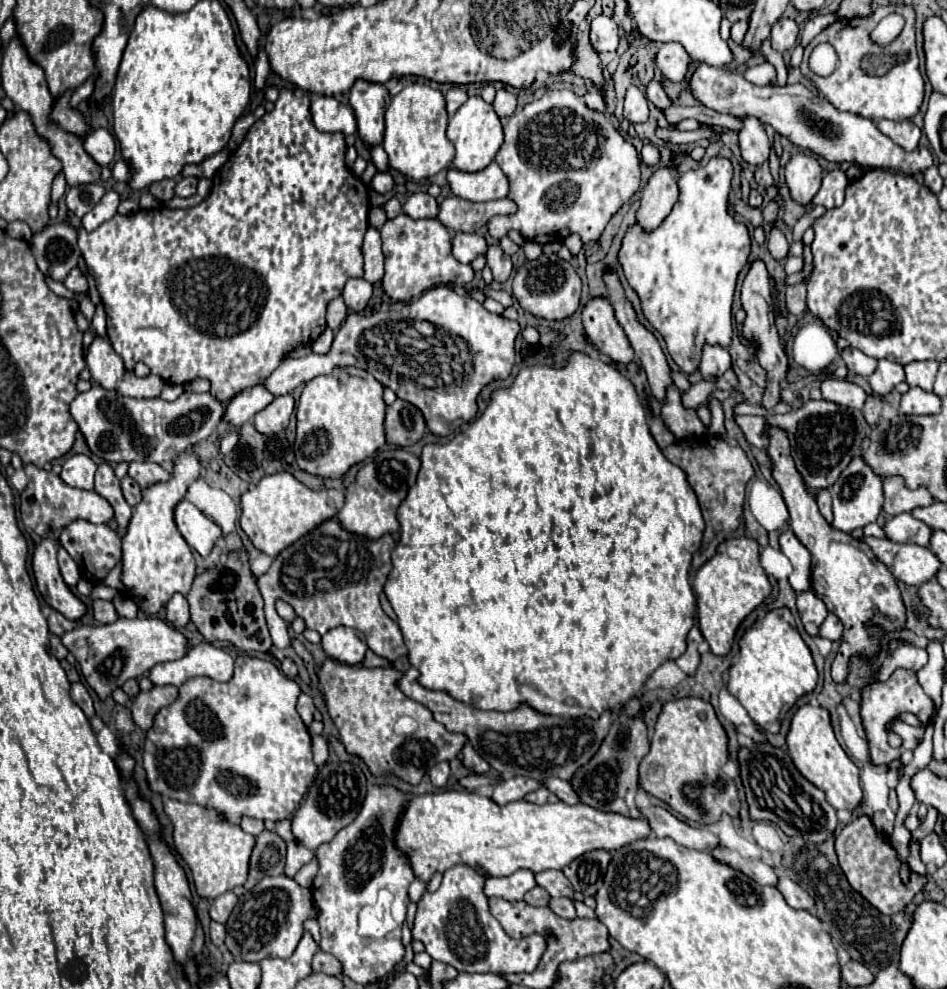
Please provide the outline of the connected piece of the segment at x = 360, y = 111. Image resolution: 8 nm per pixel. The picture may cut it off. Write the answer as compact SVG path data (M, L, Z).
M357 80L351 88L351 108L357 118L357 134L367 146L381 144L383 140L383 114L391 102L391 94L383 84Z

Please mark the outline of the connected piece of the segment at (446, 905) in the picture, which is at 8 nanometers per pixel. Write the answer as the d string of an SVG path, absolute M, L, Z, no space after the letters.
M465 864L445 870L439 890L435 894L425 892L417 904L417 918L411 930L413 940L421 940L425 944L425 952L433 960L445 962L459 972L533 972L545 950L543 936L533 934L521 940L507 936L501 924L489 912L483 882L485 876L477 874Z

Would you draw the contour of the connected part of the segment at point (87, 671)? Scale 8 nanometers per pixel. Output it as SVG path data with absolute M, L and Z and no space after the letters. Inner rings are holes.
M141 616L133 620L119 618L117 622L105 626L79 624L75 630L65 632L61 642L77 658L87 684L97 692L99 700L109 698L113 690L121 688L129 678L139 678L155 664L177 660L187 652L185 636L167 622L153 616Z

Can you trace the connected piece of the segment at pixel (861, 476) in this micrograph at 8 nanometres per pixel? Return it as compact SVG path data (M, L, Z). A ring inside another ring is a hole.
M861 456L851 460L851 464L841 472L839 480L829 488L829 492L833 498L833 522L831 522L831 526L835 530L847 532L847 534L875 522L881 508L883 508L881 478L877 474L873 474L873 470L861 460Z

